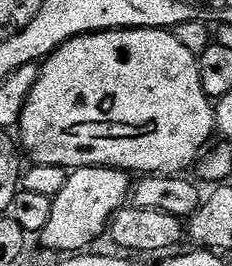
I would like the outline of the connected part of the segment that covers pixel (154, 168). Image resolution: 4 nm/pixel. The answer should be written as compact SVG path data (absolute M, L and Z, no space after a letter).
M128 27L117 31L95 31L91 35L78 35L76 39L68 39L54 53L42 60L37 85L33 85L33 89L25 101L25 109L19 118L17 139L26 158L27 155L31 158L32 164L57 165L68 169L113 167L128 173L143 171L139 173L178 176L180 173L186 172L183 171L186 167L194 168L198 164L212 142L212 140L210 141L211 134L214 136L216 131L215 108L201 85L199 60L196 55L189 53L189 49L185 49L185 45L181 45L181 41L177 41L177 37L170 30L157 27Z

